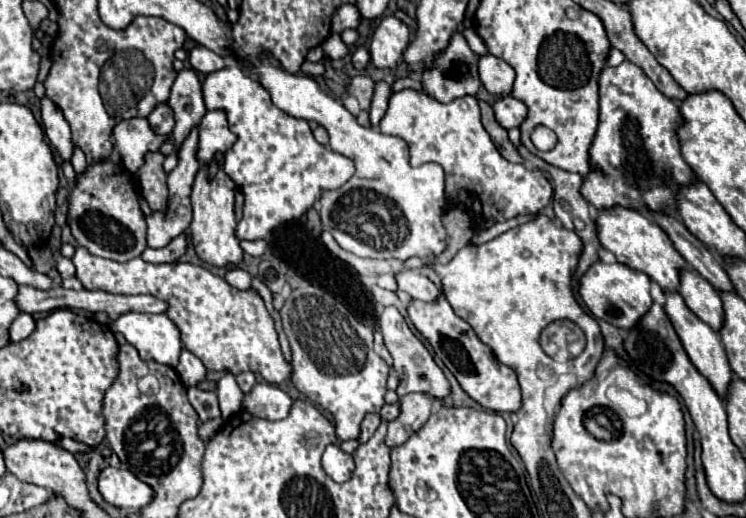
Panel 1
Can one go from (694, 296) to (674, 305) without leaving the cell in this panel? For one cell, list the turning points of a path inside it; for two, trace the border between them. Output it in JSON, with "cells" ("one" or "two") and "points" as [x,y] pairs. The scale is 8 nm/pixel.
{"cells":"two","points":[[677,291],[685,299],[685,304],[687,304],[695,316],[701,318],[713,330],[718,331]]}

